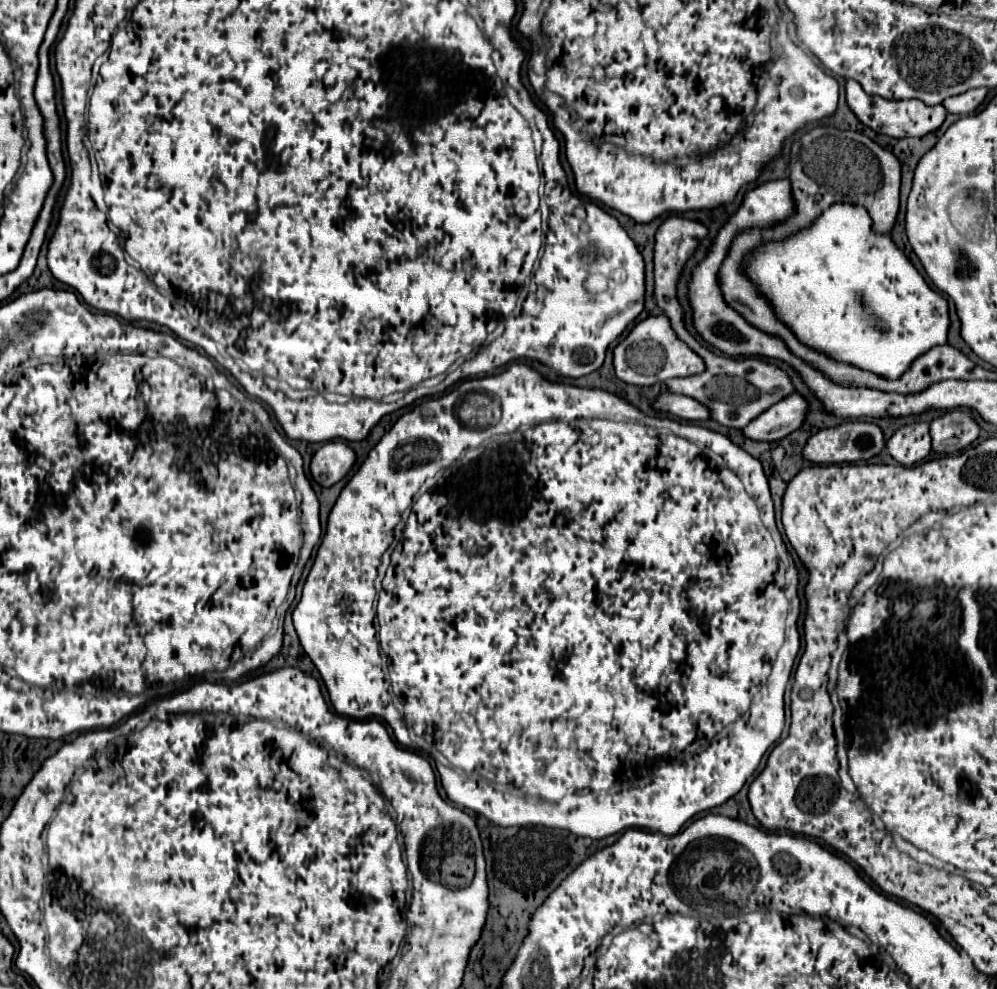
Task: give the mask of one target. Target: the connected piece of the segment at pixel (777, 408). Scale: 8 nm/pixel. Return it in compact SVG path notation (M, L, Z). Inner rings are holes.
M792 393L744 427L744 435L756 441L778 441L800 429L806 421L806 415L808 401L800 393Z

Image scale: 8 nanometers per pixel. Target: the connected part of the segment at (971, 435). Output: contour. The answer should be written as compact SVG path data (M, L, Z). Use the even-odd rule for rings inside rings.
M952 409L930 423L932 449L936 453L960 453L980 435L980 425L970 409Z

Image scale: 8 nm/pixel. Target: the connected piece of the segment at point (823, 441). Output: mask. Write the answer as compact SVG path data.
M846 421L842 425L822 429L816 435L812 435L804 447L804 457L812 463L830 465L830 463L856 463L856 461L868 461L874 455L882 451L886 445L884 431L876 423L868 421Z

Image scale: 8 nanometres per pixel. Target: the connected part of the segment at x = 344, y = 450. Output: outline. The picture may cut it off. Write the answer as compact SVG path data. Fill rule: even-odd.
M342 441L324 443L312 457L310 471L316 483L330 487L340 481L356 463L356 453Z

